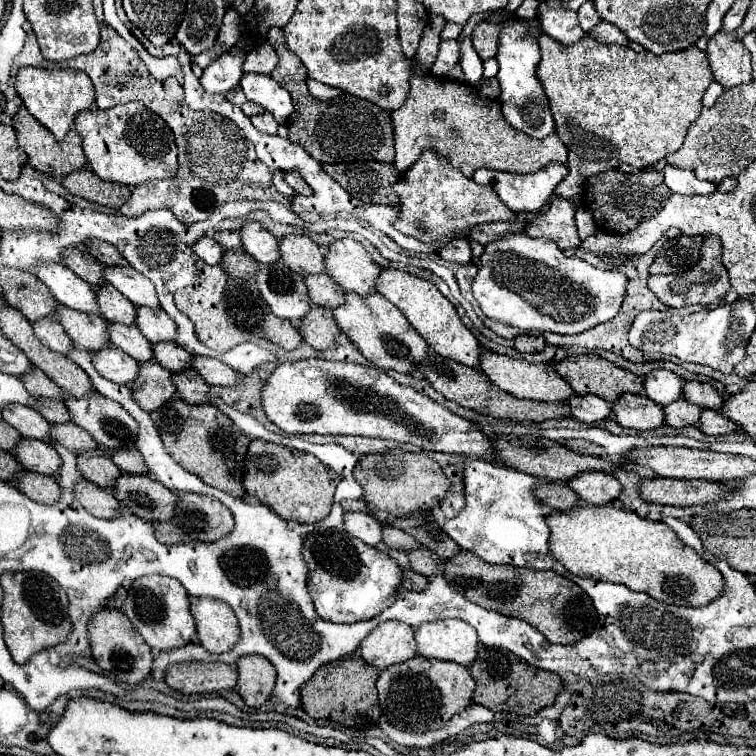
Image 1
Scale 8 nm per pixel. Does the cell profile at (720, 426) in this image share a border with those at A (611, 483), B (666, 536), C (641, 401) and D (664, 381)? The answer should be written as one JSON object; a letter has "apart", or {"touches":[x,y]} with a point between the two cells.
{"A":"apart","B":"apart","C":"apart","D":"apart"}

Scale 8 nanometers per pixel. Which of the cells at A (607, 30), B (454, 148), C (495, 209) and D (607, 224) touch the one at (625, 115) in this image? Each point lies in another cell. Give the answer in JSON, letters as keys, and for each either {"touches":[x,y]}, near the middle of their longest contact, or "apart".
{"A":{"touches":[605,42]},"B":{"touches":[563,145]},"C":"apart","D":{"touches":[602,172]}}

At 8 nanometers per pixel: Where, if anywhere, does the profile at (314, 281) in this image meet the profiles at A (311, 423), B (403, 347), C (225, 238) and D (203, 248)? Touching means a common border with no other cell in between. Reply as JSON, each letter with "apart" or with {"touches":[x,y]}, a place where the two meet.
{"A":"apart","B":{"touches":[341,304]},"C":"apart","D":"apart"}

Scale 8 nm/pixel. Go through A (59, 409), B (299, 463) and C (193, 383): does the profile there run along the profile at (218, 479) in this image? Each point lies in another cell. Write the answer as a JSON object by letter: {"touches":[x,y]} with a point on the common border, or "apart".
{"A":"apart","B":{"touches":[245,469]},"C":{"touches":[189,402]}}

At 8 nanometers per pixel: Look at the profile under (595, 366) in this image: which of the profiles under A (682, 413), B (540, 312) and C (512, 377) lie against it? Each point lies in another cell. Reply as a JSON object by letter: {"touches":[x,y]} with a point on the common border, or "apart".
{"A":"apart","B":"apart","C":{"touches":[566,380]}}

